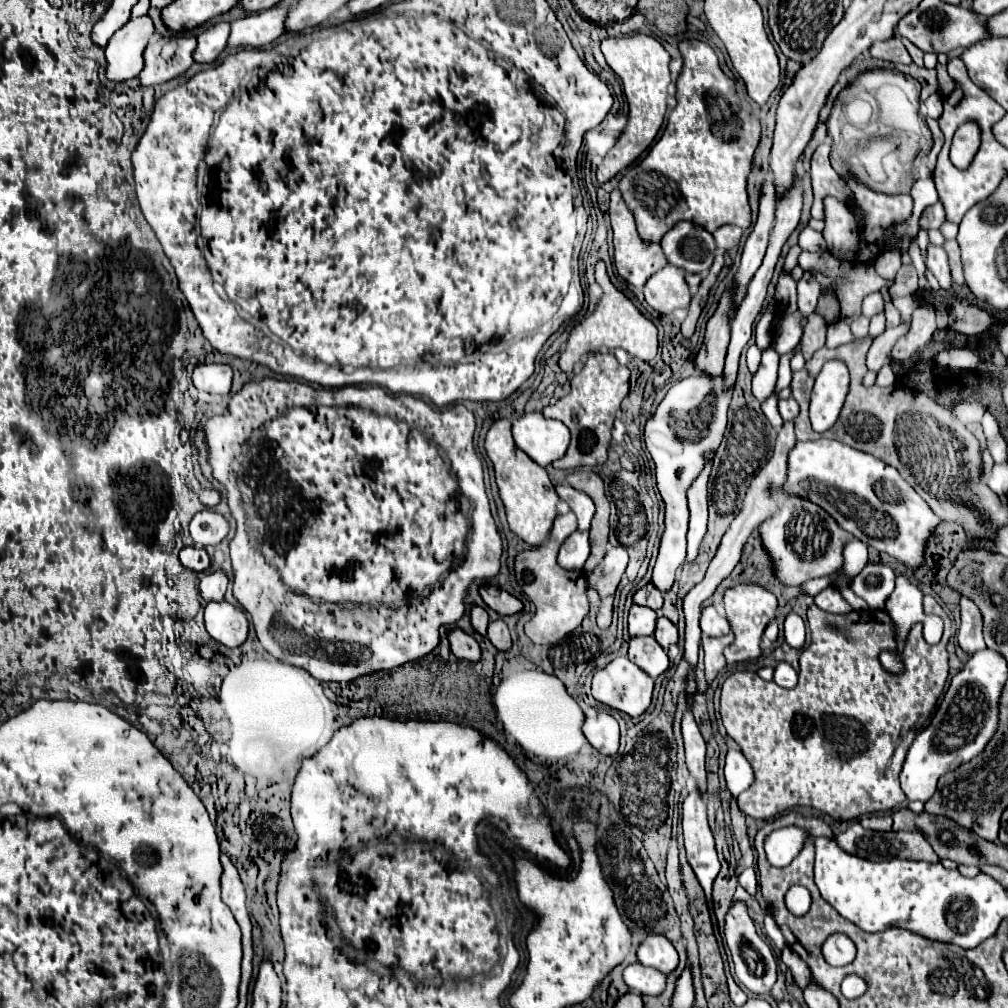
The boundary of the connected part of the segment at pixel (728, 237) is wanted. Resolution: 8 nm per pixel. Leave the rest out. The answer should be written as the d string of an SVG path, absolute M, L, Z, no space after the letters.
M722 225L720 229L714 231L714 239L716 239L716 247L720 249L734 249L738 243L740 243L740 237L742 237L742 229L736 227L736 225Z

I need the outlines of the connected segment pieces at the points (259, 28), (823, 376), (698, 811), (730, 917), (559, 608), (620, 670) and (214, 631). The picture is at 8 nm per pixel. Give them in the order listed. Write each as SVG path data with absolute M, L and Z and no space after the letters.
M274 7L258 13L250 13L242 19L230 23L228 47L264 47L284 35L282 21L286 19L286 9Z
M830 359L817 375L810 397L810 421L814 431L828 431L846 401L850 389L848 367L840 359Z
M694 789L682 809L682 827L684 827L684 845L688 853L688 863L694 869L700 885L706 891L708 901L712 899L712 883L720 871L720 861L714 849L714 837L708 827L706 801Z
M736 903L736 905L730 907L730 911L726 915L724 933L726 933L726 943L732 951L732 959L734 959L734 965L736 965L738 979L752 993L756 993L756 985L772 985L772 981L776 981L776 959L772 955L772 949L758 937L756 927L754 927L752 919L748 917L744 903Z
M566 513L566 515L558 515L552 527L552 533L548 537L548 541L540 547L534 547L530 551L524 551L516 557L514 563L514 571L516 571L516 579L522 585L524 593L528 595L528 599L536 605L536 615L526 623L524 631L530 637L532 643L538 645L550 645L560 641L564 635L572 633L582 619L588 615L590 609L590 601L586 597L586 589L588 583L580 573L572 573L566 571L558 565L556 557L558 557L558 549L564 543L564 539L576 531L576 517L574 513Z
M618 657L594 673L592 695L596 701L630 717L642 715L652 701L654 681L628 657Z
M226 601L206 605L204 625L214 641L230 649L240 647L248 637L248 619L238 607Z

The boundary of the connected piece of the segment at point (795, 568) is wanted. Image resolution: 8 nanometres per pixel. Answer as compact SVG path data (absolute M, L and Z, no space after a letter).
M786 495L778 513L768 517L758 527L758 533L762 547L772 563L772 573L782 585L794 587L814 577L830 577L834 581L834 587L848 587L846 577L840 575L840 569L844 565L842 549L854 537L852 533L842 531L838 523L816 503L804 497Z

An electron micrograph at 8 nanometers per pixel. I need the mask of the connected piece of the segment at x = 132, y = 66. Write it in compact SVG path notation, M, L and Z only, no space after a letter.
M138 17L138 21L128 21L118 33L114 33L110 37L108 45L104 47L104 53L106 53L106 77L108 77L108 81L124 83L128 79L134 79L144 69L142 53L146 49L148 39L152 37L152 33L154 33L152 19L150 17Z

